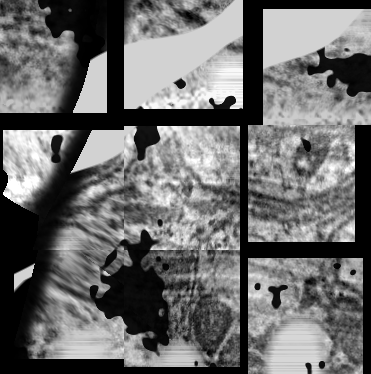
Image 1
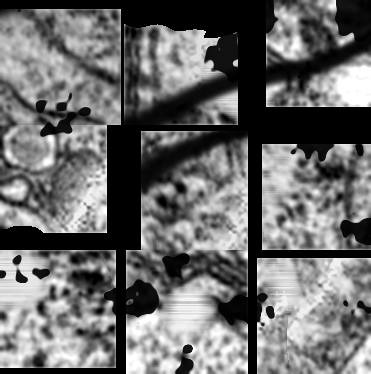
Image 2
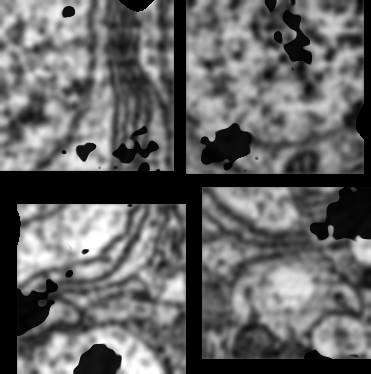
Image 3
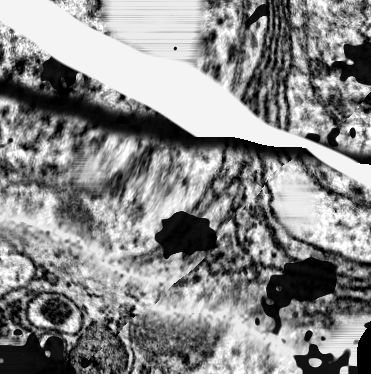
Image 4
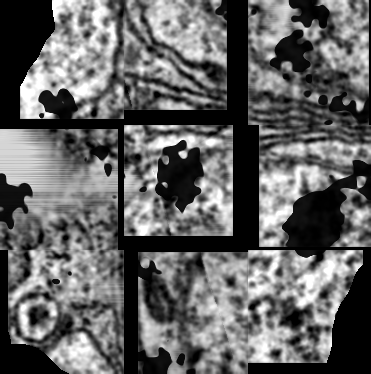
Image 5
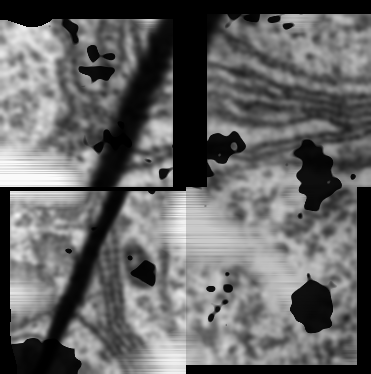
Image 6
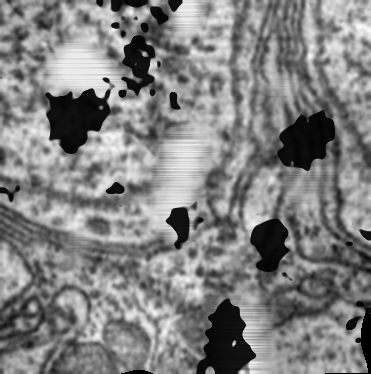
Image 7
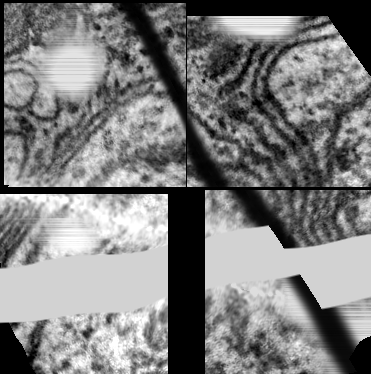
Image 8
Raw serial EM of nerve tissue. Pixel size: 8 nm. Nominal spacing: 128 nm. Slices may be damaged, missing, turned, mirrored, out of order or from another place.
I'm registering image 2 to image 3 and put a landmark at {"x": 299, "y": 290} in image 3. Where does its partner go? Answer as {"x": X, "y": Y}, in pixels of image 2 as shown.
{"x": 351, "y": 92}

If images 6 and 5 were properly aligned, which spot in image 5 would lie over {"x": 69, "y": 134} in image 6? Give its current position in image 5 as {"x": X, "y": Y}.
{"x": 96, "y": 84}

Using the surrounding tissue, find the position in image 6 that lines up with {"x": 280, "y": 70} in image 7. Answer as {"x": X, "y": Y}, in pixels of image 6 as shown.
{"x": 324, "y": 111}

